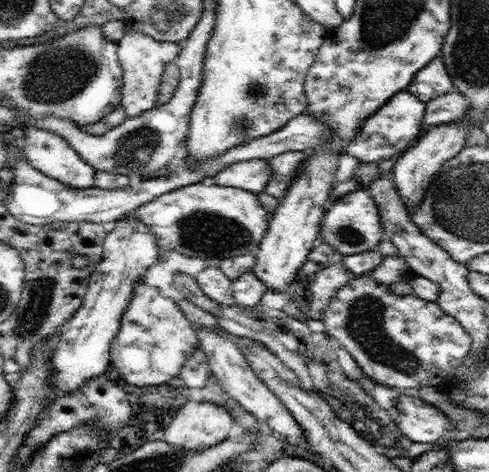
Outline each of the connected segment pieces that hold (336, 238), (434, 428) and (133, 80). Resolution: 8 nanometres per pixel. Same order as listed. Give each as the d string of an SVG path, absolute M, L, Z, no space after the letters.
M356 190L342 195L329 207L322 217L320 234L314 247L322 242L330 242L330 246L336 246L340 254L351 255L366 252L373 249L382 240L384 228L382 224L380 209L370 192Z
M400 394L396 397L395 408L398 410L398 427L413 442L431 442L436 446L451 444L457 440L457 428L438 408L426 403L422 397Z
M126 29L125 35L117 44L117 56L123 71L121 105L128 117L140 116L157 106L158 91L160 91L160 81L162 81L165 66L178 57L182 44L160 42L143 32L132 29Z

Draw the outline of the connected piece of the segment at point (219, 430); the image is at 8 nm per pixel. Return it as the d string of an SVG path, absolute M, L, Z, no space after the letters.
M188 400L172 418L163 440L182 451L202 452L226 441L234 422L234 418L216 404Z

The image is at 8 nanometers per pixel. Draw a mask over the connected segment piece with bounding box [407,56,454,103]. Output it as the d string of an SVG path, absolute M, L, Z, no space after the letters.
M442 56L434 57L407 86L407 91L424 103L440 95L450 93L452 90L454 90L454 84L452 84L452 78L444 68Z

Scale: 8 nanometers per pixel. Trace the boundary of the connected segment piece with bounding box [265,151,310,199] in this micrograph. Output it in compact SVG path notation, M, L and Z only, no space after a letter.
M288 151L269 158L268 164L272 168L272 175L270 181L266 183L265 191L279 199L284 197L284 193L294 183L298 167L306 157L310 157L306 151Z

